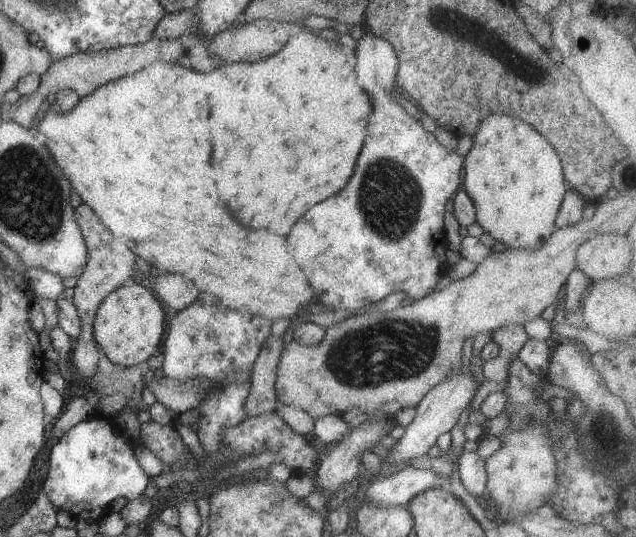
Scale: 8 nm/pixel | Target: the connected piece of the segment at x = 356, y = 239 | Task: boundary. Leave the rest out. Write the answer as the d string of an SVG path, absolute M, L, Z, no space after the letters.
M368 31L358 41L356 60L357 83L373 99L369 135L357 157L357 167L347 185L337 195L313 205L297 221L297 227L293 225L287 237L287 249L309 279L317 301L325 307L345 311L357 311L365 303L376 303L395 291L407 293L414 300L433 291L449 267L445 257L448 242L443 229L445 203L459 191L464 169L464 159L455 150L441 145L434 133L427 132L391 95L393 91L399 92L396 85L399 60L394 47Z

